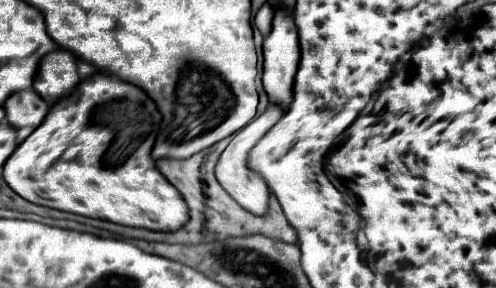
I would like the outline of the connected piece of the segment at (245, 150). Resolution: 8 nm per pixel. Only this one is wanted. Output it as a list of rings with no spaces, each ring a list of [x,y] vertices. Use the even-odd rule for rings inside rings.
[[[271,103],[263,115],[255,117],[251,123],[247,123],[241,131],[235,133],[235,137],[231,139],[231,143],[229,143],[227,149],[223,151],[223,155],[221,155],[219,163],[217,163],[217,169],[215,169],[217,181],[223,185],[223,189],[225,189],[241,207],[245,207],[245,209],[251,211],[251,213],[261,213],[261,215],[267,213],[269,187],[267,187],[265,179],[263,179],[259,173],[255,173],[253,169],[249,169],[247,157],[249,157],[249,151],[255,147],[255,143],[281,119],[281,115],[283,115],[283,109],[281,109],[279,105],[275,105],[275,103]]]

